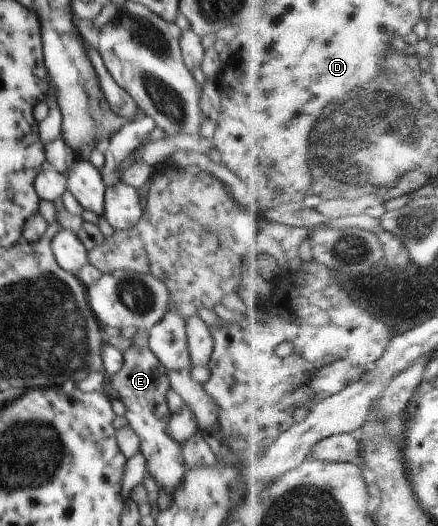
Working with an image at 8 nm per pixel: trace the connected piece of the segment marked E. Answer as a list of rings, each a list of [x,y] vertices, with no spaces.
[[[131,346],[122,353],[124,357],[121,370],[111,379],[111,385],[119,393],[125,405],[124,416],[135,433],[140,437],[140,452],[145,456],[149,475],[161,490],[170,496],[184,480],[186,465],[183,461],[182,447],[167,435],[166,427],[172,414],[167,406],[167,390],[170,379],[163,364],[155,357],[149,347]]]

